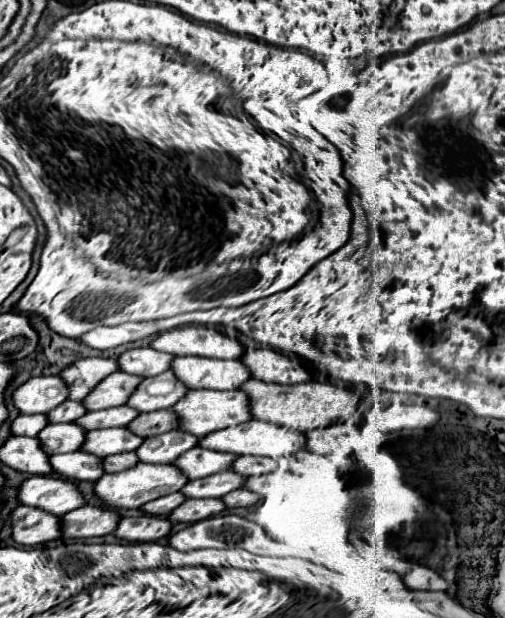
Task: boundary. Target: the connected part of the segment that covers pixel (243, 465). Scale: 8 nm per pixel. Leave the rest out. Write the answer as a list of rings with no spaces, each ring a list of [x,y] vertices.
[[[236,457],[234,463],[230,465],[230,469],[242,477],[248,477],[248,475],[264,475],[264,473],[270,473],[274,471],[274,459],[268,459],[268,457]]]

